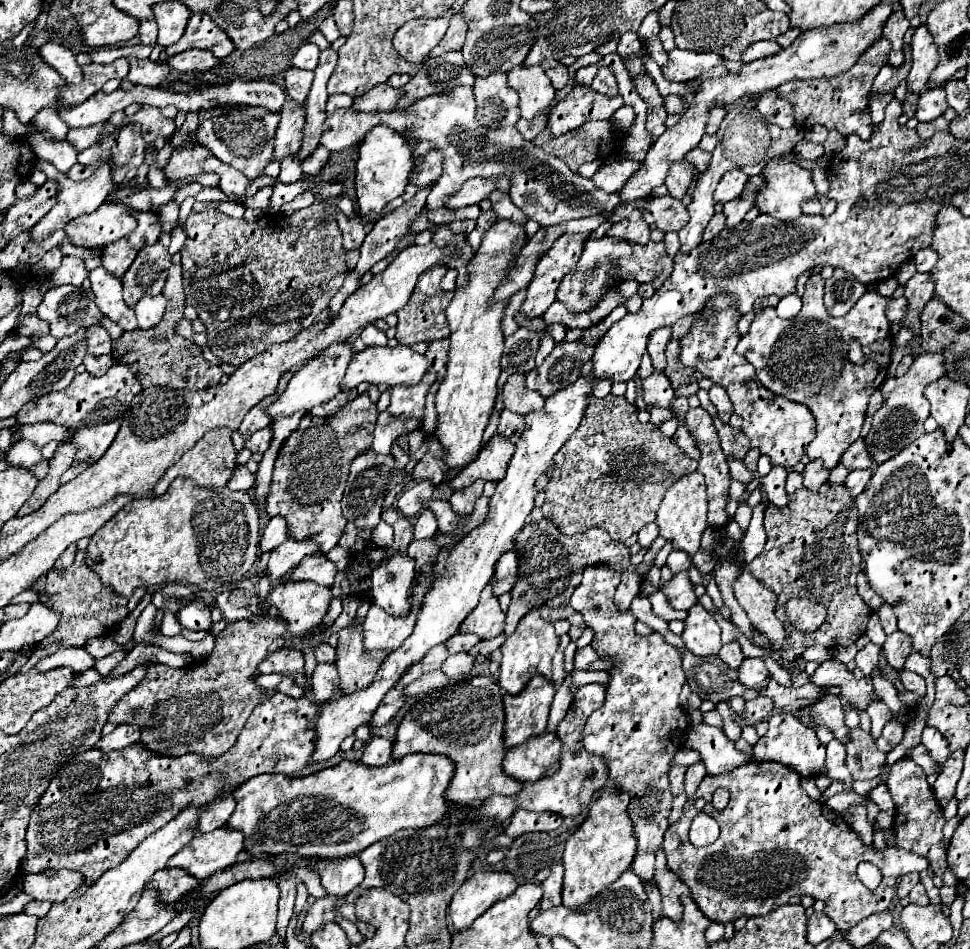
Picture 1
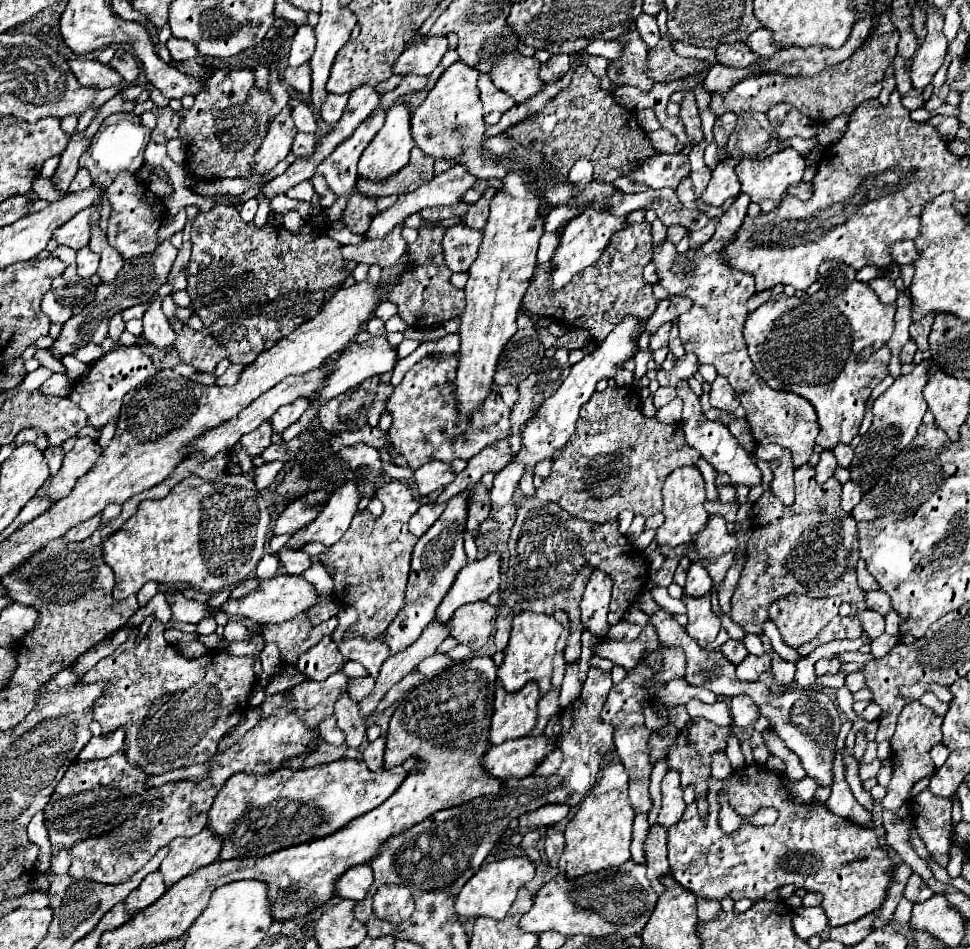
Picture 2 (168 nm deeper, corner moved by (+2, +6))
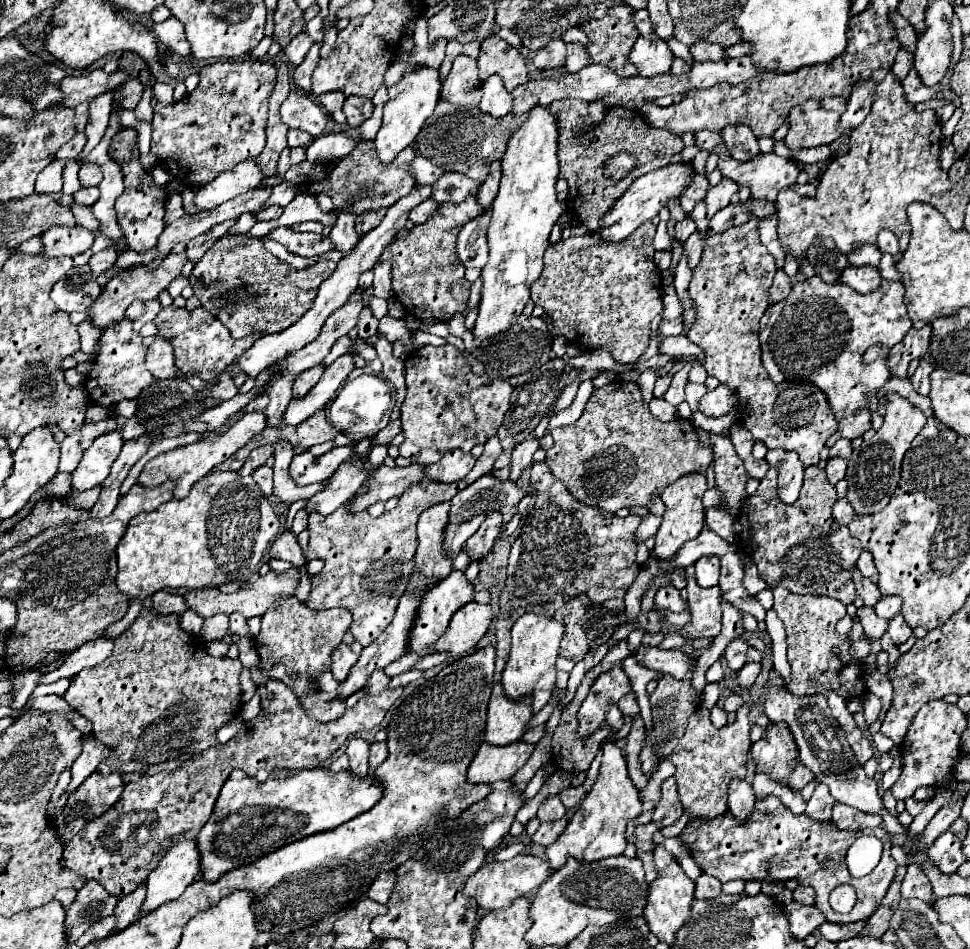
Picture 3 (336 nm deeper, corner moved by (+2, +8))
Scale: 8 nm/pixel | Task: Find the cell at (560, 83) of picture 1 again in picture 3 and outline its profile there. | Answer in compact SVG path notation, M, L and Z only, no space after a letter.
M555 39L549 45L545 45L545 49L533 53L531 61L537 69L563 69L565 57L567 57L565 43L561 39Z

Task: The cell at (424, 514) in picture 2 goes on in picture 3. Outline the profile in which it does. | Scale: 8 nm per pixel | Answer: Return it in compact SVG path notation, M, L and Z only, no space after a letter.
M449 501L447 503L437 503L425 509L417 521L417 537L419 537L419 547L417 547L417 565L415 573L411 577L411 583L407 587L409 593L421 593L425 589L425 579L437 577L445 579L453 571L453 561L449 567L445 565L445 557L441 555L441 541L443 541L443 529L447 525L447 513L449 513Z

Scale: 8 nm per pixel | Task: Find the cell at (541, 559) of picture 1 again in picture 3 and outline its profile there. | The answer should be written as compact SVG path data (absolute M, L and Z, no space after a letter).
M535 463L531 467L531 493L533 493L533 501L519 525L519 537L511 547L507 581L499 597L499 613L495 621L495 629L497 629L495 649L497 649L497 657L503 657L503 659L509 655L509 649L511 649L509 629L523 613L553 615L557 607L563 607L569 599L581 593L585 593L591 601L597 601L597 605L605 605L607 609L613 609L613 613L617 613L617 609L625 609L625 603L623 603L625 593L629 591L635 577L641 573L641 567L635 561L637 545L633 541L637 525L641 523L639 515L627 515L627 517L603 515L601 511L575 501L571 493L565 489L565 485L551 475L545 463Z

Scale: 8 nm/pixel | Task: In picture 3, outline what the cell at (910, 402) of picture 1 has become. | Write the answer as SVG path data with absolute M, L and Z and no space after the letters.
M885 393L885 399L887 403L885 403L885 415L883 415L881 429L877 429L869 445L861 447L861 453L853 453L847 465L847 475L845 475L849 483L847 499L853 505L855 513L861 513L861 515L877 513L885 509L893 491L897 489L897 481L901 473L901 459L905 451L909 449L911 441L915 439L915 435L927 423L927 417L923 415L923 411L911 401L907 401L905 397L901 397L899 393Z

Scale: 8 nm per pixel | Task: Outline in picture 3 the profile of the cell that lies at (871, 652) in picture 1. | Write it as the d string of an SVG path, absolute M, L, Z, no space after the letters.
M897 615L897 617L893 617L893 619L889 621L889 629L887 629L887 633L889 633L893 645L901 645L901 643L905 643L905 641L913 635L913 631L911 631L909 625L905 623L903 615Z

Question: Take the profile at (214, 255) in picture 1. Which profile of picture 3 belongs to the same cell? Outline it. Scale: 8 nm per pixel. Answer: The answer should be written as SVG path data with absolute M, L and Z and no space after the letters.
M225 233L195 263L189 283L201 305L239 339L249 333L279 333L293 325L311 309L321 281L335 267L337 263L331 259L317 259L305 269L295 269L269 253L261 239L249 237L249 233Z

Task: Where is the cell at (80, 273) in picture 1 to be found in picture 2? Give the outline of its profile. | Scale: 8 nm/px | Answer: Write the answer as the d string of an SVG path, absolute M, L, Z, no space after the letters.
M89 247L79 249L77 253L77 273L81 277L91 277L95 275L99 269L99 255L93 253Z

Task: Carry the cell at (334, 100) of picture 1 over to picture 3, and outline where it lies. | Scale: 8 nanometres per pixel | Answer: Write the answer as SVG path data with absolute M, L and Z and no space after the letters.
M341 91L325 93L325 95L319 95L317 99L319 99L319 103L329 111L329 115L331 115L337 123L345 123L345 115L343 115L343 111L341 111L343 101L345 101L345 95L343 95Z

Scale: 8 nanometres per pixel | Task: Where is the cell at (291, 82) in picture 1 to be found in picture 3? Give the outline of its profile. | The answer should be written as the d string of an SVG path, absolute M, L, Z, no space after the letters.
M315 43L315 45L311 45L311 49L309 49L309 53L305 55L303 63L297 65L297 69L295 69L295 73L293 73L295 85L301 87L303 91L311 91L311 75L313 75L313 71L315 71L317 63L319 63L319 45Z

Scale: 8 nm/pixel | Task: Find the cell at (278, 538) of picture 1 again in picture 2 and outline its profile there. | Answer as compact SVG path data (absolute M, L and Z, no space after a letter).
M319 489L319 491L313 491L313 493L305 495L303 501L297 499L295 503L291 503L291 505L281 513L281 517L275 521L273 533L275 533L275 535L283 535L283 533L293 535L295 531L299 531L299 529L303 529L305 525L313 523L327 501L329 501L329 493L327 493L325 489Z

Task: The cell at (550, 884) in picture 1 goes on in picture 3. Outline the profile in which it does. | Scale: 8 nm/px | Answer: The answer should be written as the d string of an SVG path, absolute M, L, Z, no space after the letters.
M553 797L553 799L545 801L545 803L539 807L539 811L537 811L537 819L539 819L541 823L553 823L553 821L563 819L565 813L567 813L567 811L565 811L563 803L559 801L559 797Z

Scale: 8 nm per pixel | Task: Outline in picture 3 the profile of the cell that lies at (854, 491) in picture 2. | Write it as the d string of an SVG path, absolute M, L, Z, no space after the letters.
M845 497L843 499L839 499L835 505L833 505L833 517L835 517L835 521L837 523L841 523L841 525L849 525L849 521L853 519L853 507L849 505L849 501L845 501Z

